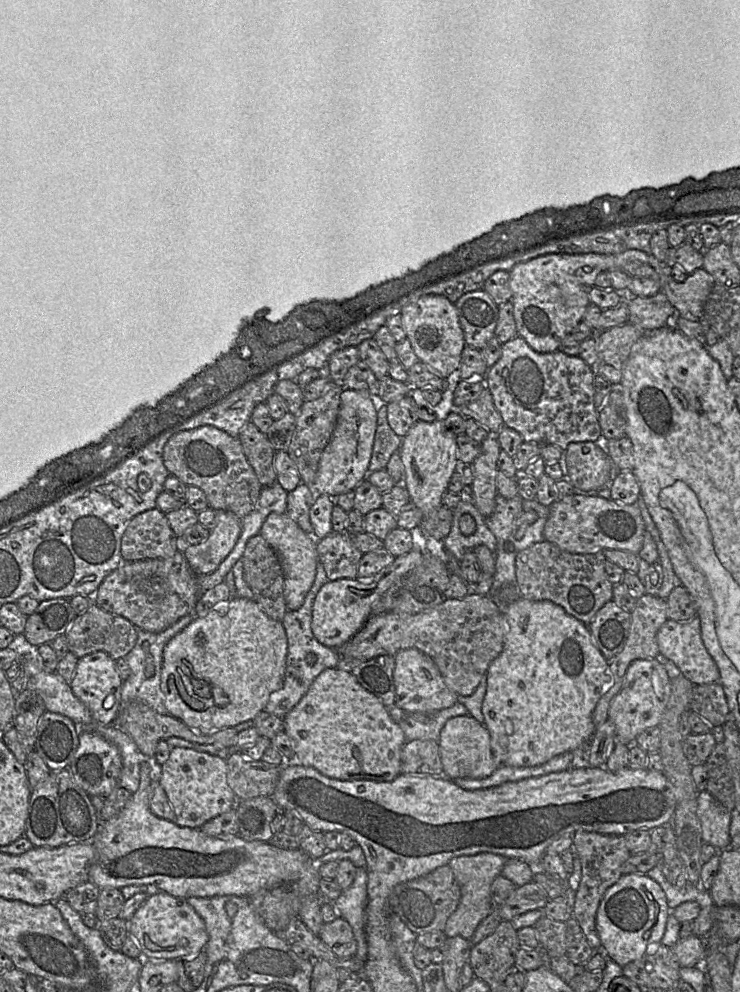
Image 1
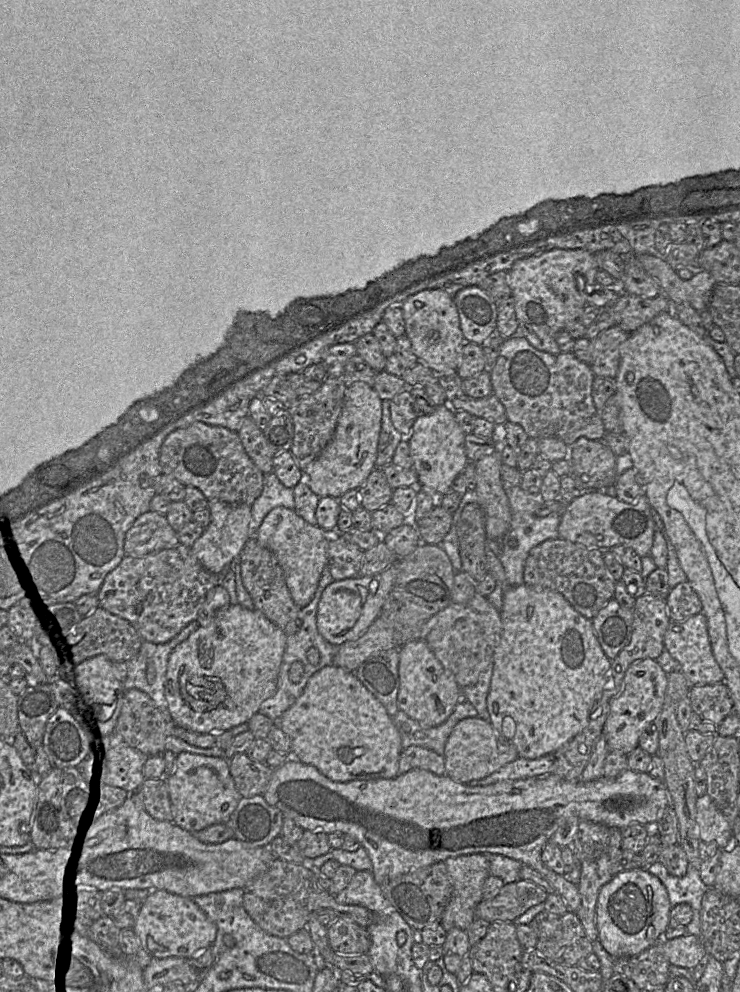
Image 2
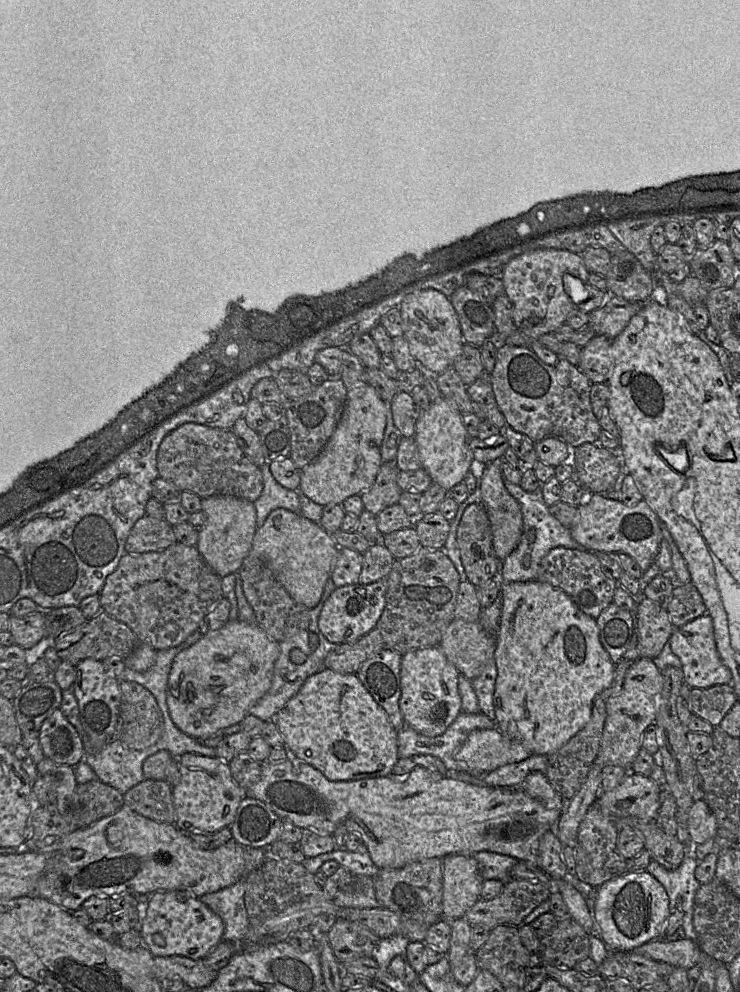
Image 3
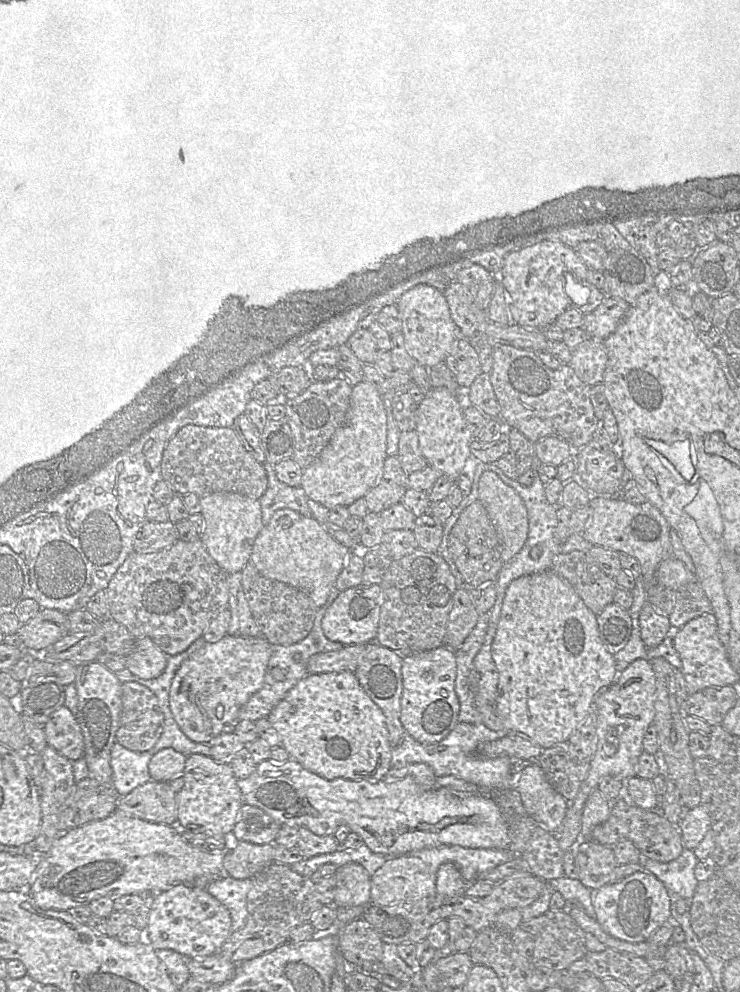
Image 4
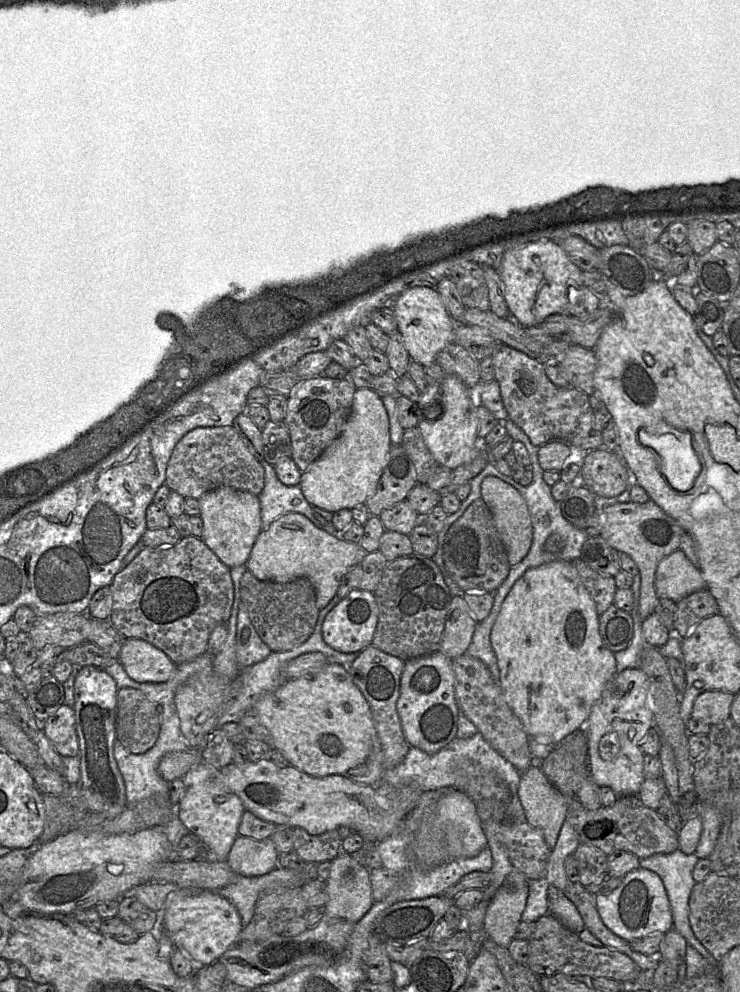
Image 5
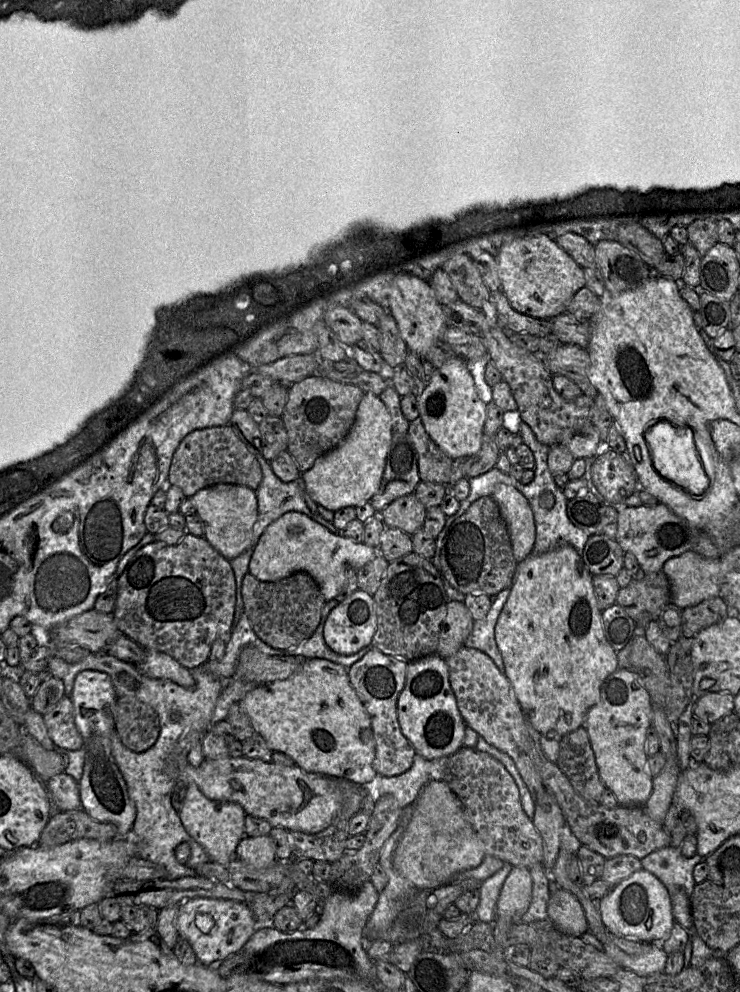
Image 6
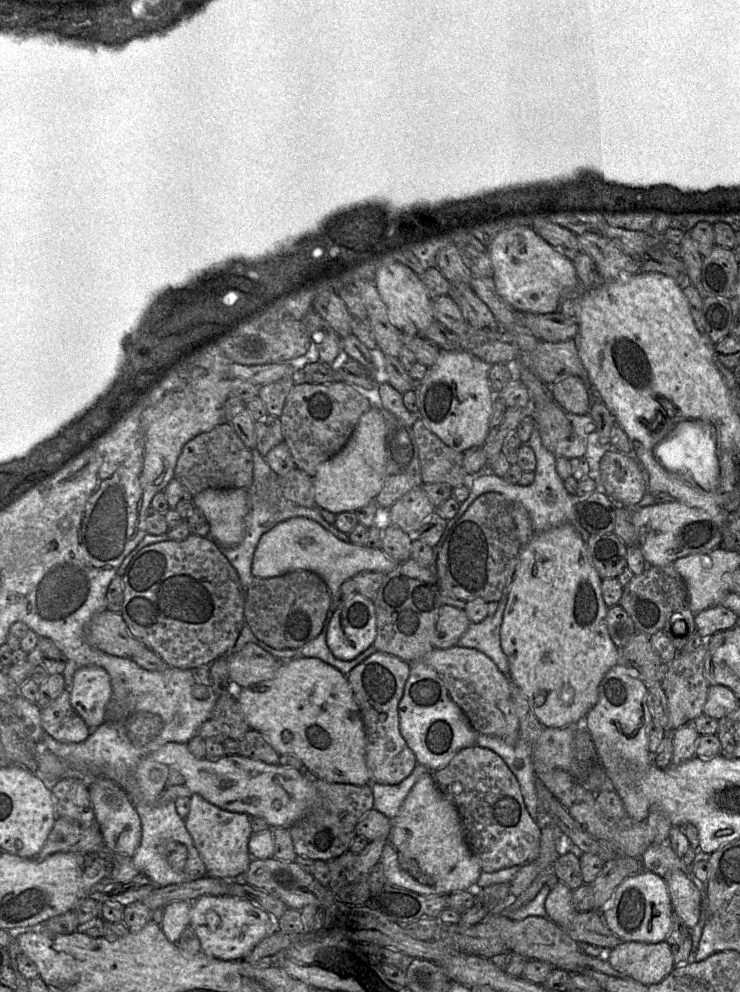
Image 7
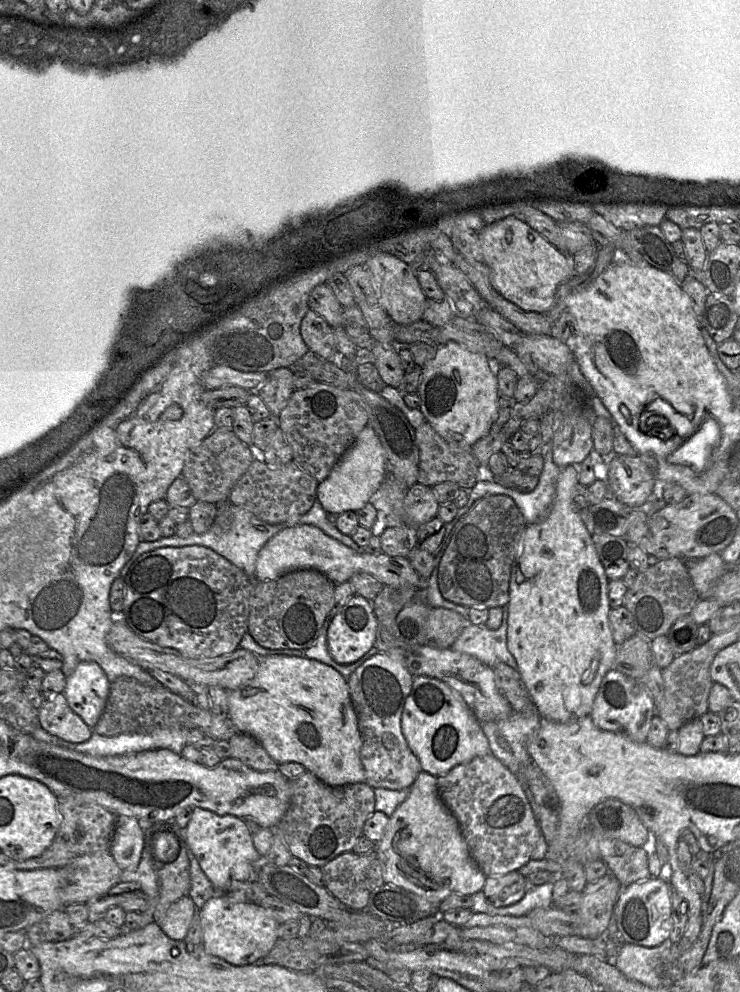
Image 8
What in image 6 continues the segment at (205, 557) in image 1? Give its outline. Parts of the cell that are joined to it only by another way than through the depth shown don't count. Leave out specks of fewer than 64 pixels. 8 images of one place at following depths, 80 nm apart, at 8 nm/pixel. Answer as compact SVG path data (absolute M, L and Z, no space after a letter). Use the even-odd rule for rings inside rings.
M218 484L199 490L191 500L205 525L204 538L225 559L232 560L249 548L258 516L254 490L242 485Z

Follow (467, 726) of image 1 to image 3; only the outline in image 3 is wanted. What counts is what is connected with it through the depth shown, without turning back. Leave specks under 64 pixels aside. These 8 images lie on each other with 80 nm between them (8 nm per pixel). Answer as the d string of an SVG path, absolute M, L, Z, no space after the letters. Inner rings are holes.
M493 728L470 732L456 753L455 759L460 771L472 776L481 776L506 764L525 760L532 755L520 743Z

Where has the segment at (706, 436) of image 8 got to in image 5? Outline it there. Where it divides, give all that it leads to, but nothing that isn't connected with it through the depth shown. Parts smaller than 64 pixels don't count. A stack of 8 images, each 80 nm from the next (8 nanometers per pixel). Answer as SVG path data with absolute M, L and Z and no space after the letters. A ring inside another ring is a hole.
M678 429L661 434L638 432L640 442L656 452L660 470L669 484L679 492L689 492L701 473L699 456L692 446L692 434Z

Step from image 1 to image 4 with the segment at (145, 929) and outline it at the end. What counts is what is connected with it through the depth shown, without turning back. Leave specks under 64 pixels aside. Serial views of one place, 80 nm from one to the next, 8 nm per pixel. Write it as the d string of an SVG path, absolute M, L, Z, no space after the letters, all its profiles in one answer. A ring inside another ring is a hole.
M195 888L168 889L155 897L147 912L148 940L157 950L167 950L195 959L205 959L217 955L223 943L234 933L232 916L228 910L207 891Z

